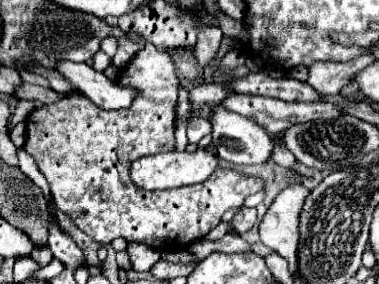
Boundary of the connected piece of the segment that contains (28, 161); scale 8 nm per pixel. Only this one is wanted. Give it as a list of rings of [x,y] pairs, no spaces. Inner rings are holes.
[[[20,148],[18,150],[18,158],[20,158],[20,170],[34,182],[34,184],[38,184],[40,188],[44,188],[42,192],[48,196],[48,200],[50,200],[50,204],[52,204],[52,198],[50,198],[50,188],[48,188],[48,182],[46,182],[46,178],[40,174],[40,170],[36,168],[36,164],[34,164],[34,158],[24,150],[24,148]]]

